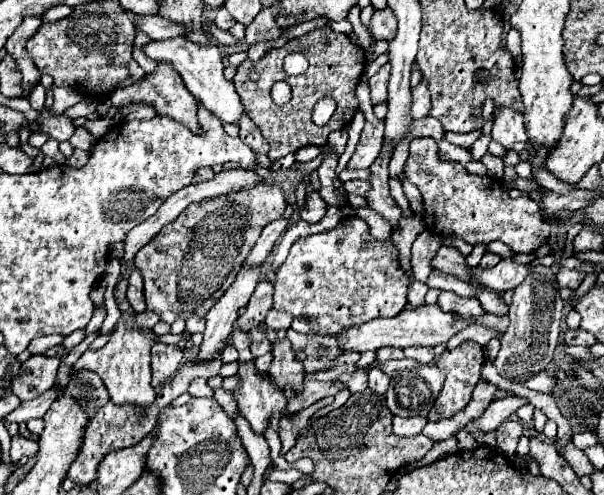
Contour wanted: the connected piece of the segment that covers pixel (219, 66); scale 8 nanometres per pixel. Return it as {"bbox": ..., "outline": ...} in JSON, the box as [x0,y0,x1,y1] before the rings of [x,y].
{"bbox":[141,38,245,122],"outline":[[[165,38],[165,40],[149,40],[141,50],[161,62],[169,62],[183,78],[187,90],[221,122],[239,122],[241,116],[245,116],[245,106],[241,106],[241,98],[235,92],[233,82],[225,80],[223,76],[223,62],[221,52],[215,44],[209,46],[197,46],[185,38]]]}

